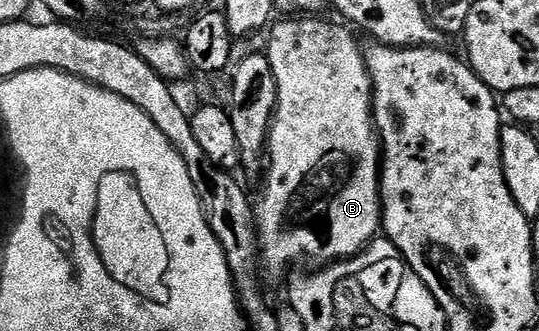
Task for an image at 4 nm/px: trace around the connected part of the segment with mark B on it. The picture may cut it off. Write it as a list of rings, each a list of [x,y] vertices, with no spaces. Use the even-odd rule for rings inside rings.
[[[283,17],[283,20],[279,24],[276,22],[274,26],[270,28],[271,35],[266,40],[266,50],[265,54],[267,59],[271,63],[271,68],[273,69],[273,77],[277,81],[277,101],[275,102],[275,113],[273,116],[274,122],[271,124],[271,130],[267,136],[267,145],[265,148],[266,154],[269,158],[265,163],[265,172],[267,171],[267,176],[264,177],[263,192],[260,193],[259,199],[257,195],[257,202],[254,204],[255,209],[255,225],[259,229],[259,249],[261,252],[261,263],[264,268],[272,267],[273,270],[279,271],[282,267],[291,267],[294,263],[299,263],[302,259],[308,259],[309,262],[315,263],[311,265],[330,265],[341,259],[349,259],[353,255],[359,254],[372,239],[376,238],[381,231],[381,220],[383,217],[383,201],[379,198],[379,168],[381,166],[381,144],[379,142],[379,136],[375,129],[375,120],[371,114],[371,75],[367,71],[367,61],[365,58],[364,48],[361,46],[359,48],[359,43],[350,35],[352,32],[348,30],[346,26],[338,27],[335,23],[326,23],[325,20],[319,19],[323,17]]]

